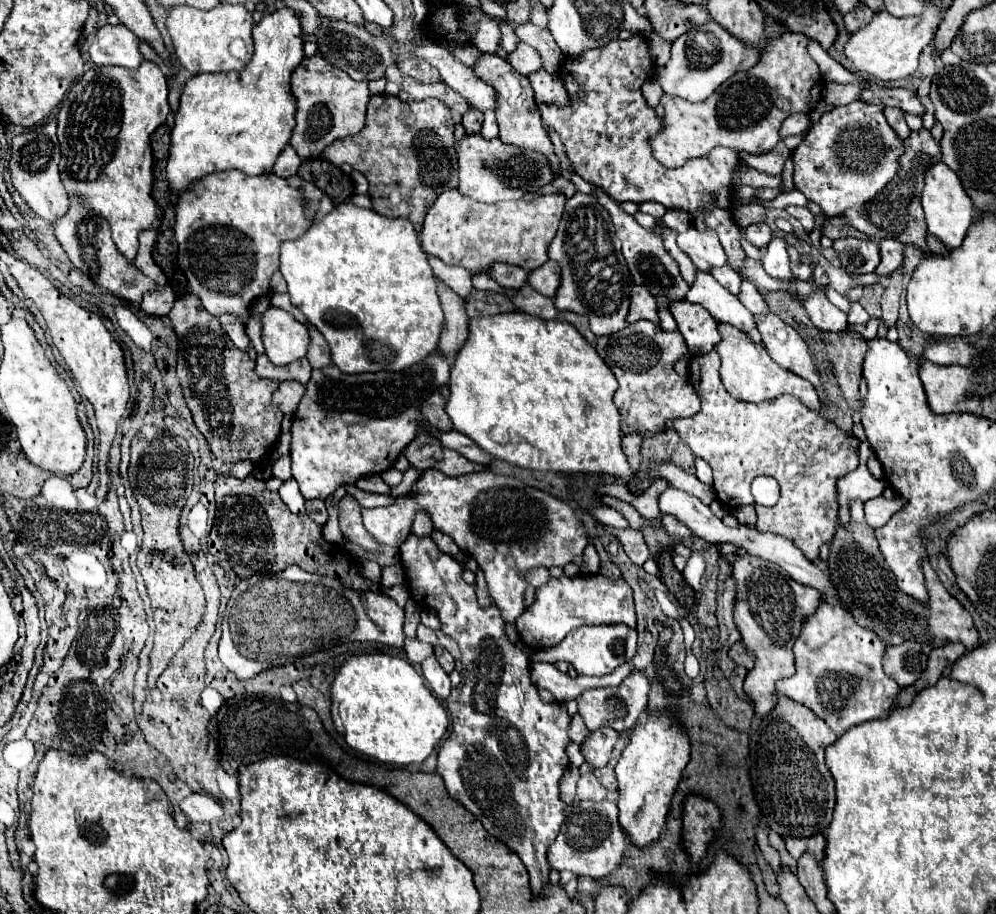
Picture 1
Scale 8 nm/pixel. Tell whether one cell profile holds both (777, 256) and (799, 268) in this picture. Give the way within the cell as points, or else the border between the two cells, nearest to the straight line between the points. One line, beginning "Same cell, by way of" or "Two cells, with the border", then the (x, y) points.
Two cells, with the border (788, 245), (787, 251), (790, 259), (791, 273), (793, 273), (794, 278), (796, 280)

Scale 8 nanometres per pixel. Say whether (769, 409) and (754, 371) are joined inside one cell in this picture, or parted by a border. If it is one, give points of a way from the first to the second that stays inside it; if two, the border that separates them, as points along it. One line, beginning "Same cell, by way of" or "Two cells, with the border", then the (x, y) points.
Two cells, with the border (719, 354), (721, 358), (721, 368), (719, 371), (723, 385), (734, 398), (744, 402), (758, 403), (783, 396), (784, 394), (791, 394), (809, 408)

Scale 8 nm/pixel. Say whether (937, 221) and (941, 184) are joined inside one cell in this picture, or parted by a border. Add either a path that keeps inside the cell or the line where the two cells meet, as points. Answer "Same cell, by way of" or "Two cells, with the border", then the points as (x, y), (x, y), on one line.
Same cell, by way of (944, 203)

